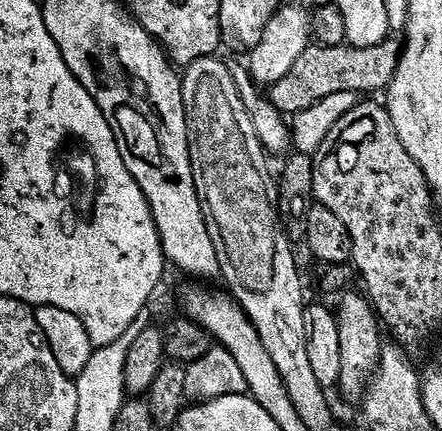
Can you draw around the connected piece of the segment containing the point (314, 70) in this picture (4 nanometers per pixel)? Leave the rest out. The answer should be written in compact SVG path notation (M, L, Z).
M387 39L376 47L356 47L341 45L340 47L324 47L312 43L296 59L292 71L284 75L284 79L269 86L268 100L283 115L293 115L300 111L308 111L320 99L328 99L328 95L340 95L340 91L352 91L359 95L378 93L389 90L396 75L398 61L402 58L403 42L398 39Z

